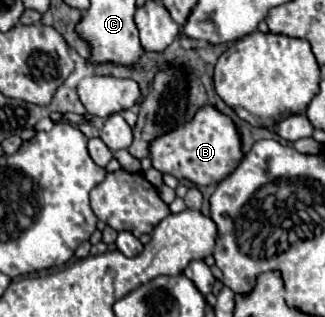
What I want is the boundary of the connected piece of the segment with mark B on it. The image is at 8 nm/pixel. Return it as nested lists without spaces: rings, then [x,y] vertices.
[[[212,105],[200,107],[192,121],[186,121],[176,129],[156,137],[156,141],[152,141],[152,145],[148,147],[154,169],[158,169],[160,173],[170,173],[178,181],[190,181],[196,187],[216,185],[224,181],[238,169],[244,157],[242,137],[236,123]]]

